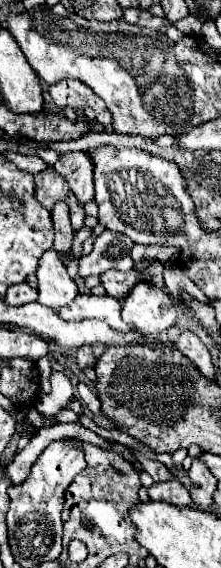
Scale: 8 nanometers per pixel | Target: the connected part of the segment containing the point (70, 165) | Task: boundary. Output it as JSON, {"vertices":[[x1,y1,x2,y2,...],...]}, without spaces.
{"vertices":[[66,152,60,154,52,166,70,186,80,206,94,200,94,182,92,182,92,162,84,152]]}

